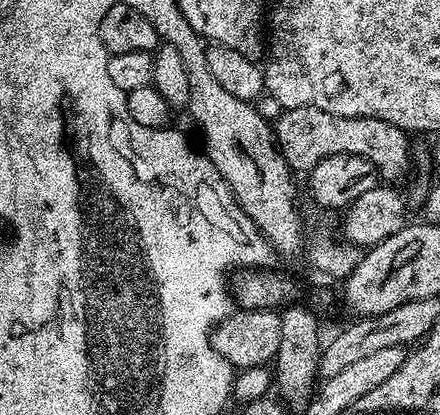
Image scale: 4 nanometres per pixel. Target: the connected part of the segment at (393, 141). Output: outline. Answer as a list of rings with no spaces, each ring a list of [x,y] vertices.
[[[313,107],[282,110],[279,115],[281,116],[277,119],[277,127],[275,123],[275,142],[281,154],[284,155],[285,162],[289,164],[294,172],[309,172],[319,161],[323,161],[323,157],[331,157],[332,155],[357,155],[361,159],[368,159],[376,170],[378,167],[381,170],[382,177],[385,178],[382,180],[393,181],[389,179],[403,178],[402,180],[404,180],[406,178],[405,170],[409,167],[410,136],[404,130],[393,124],[389,124],[387,121],[345,118]]]

